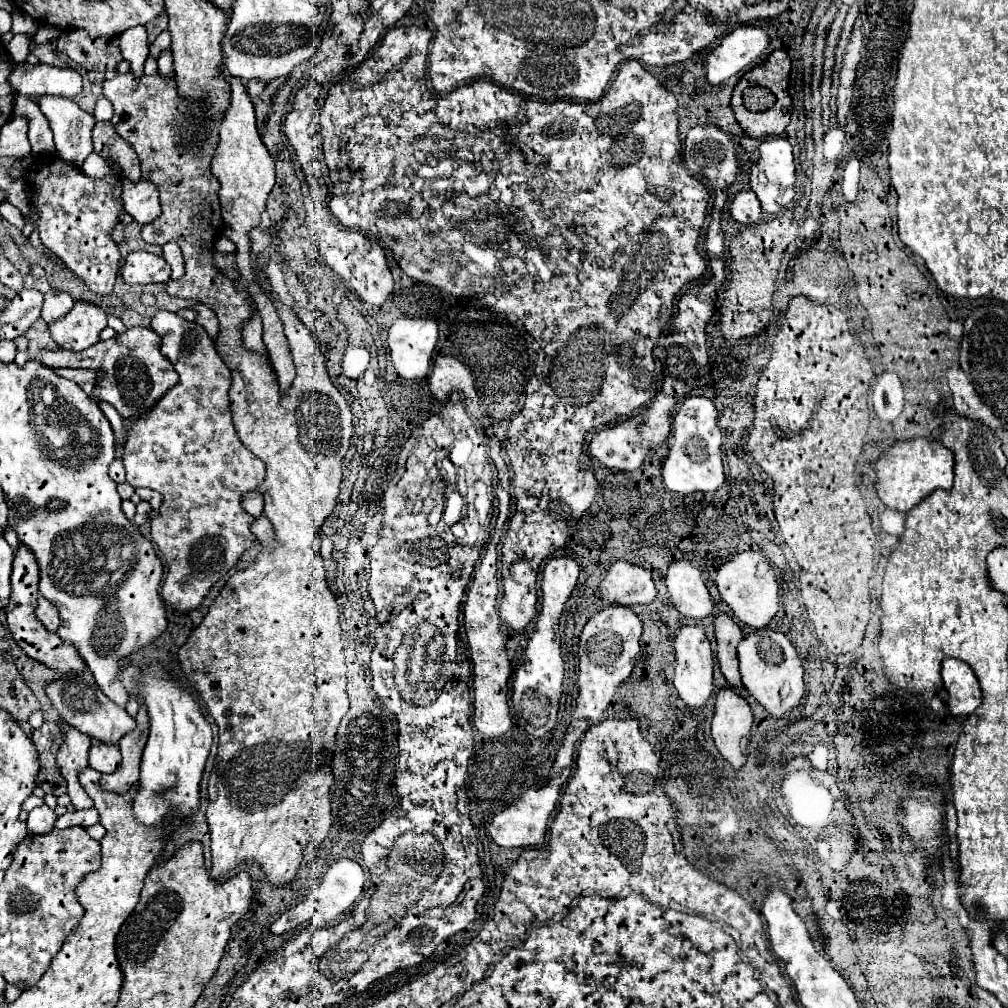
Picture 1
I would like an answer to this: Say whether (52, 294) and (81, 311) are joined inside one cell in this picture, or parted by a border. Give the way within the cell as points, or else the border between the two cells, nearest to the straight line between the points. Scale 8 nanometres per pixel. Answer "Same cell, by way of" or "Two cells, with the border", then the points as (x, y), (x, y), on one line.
Two cells, with the border (49, 325), (54, 320), (57, 320), (58, 318), (65, 316), (72, 309), (73, 301)

